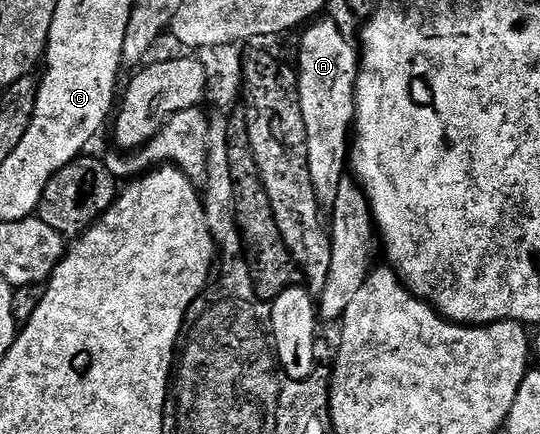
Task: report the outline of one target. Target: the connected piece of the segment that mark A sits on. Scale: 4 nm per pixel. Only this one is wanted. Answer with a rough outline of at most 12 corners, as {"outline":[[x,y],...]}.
{"outline":[[332,20],[298,49],[308,167],[330,211],[348,173],[360,53]]}

